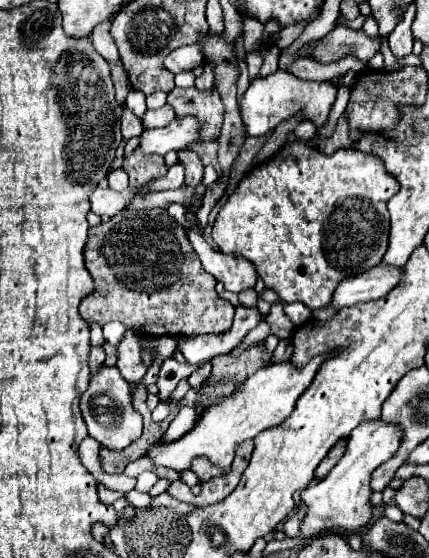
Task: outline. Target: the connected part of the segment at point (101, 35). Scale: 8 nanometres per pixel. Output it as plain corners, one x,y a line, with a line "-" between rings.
106,20
106,22
102,22
100,26
96,26
96,30
92,32
90,40
92,40
96,52
98,52
108,64
116,64
116,62
120,62
120,60
118,60
118,48
116,48
112,36
110,36
110,24
112,24
112,20

